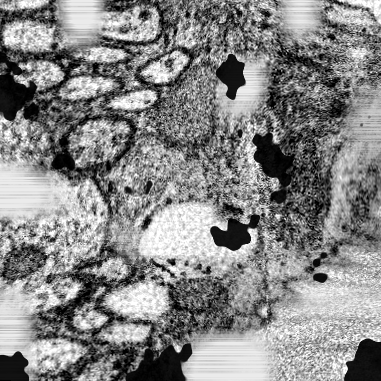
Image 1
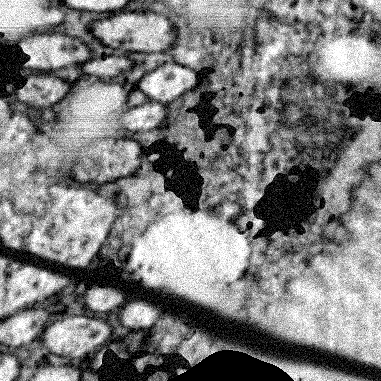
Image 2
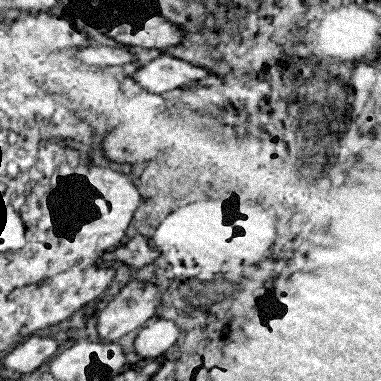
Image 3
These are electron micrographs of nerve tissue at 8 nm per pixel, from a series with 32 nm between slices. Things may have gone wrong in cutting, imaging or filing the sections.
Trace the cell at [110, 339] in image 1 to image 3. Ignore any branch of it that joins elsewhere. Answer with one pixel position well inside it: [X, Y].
[160, 337]

